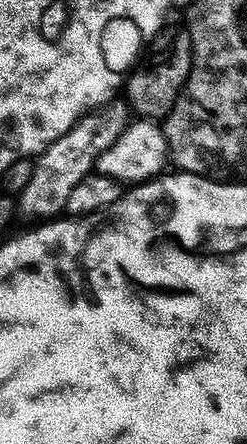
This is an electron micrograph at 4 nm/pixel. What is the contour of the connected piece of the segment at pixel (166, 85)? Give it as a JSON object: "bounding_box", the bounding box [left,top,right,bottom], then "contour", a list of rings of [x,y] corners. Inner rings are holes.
{"bounding_box":[124,26,192,121],"contour":[[[185,26],[169,27],[159,30],[154,36],[144,58],[131,70],[124,83],[124,95],[126,91],[124,99],[129,110],[134,113],[139,111],[139,116],[151,121],[161,120],[169,114],[182,92],[186,78],[190,76],[192,65],[190,35]]]}

